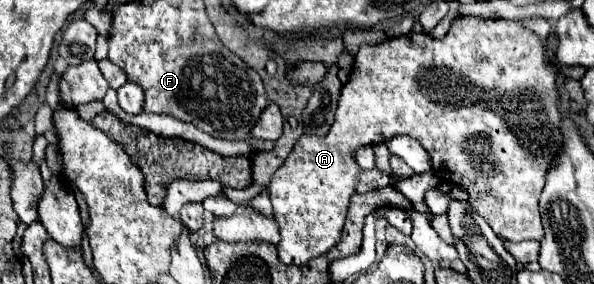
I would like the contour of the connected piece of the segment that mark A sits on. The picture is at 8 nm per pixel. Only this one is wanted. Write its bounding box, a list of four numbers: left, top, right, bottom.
[269,16,563,266]

